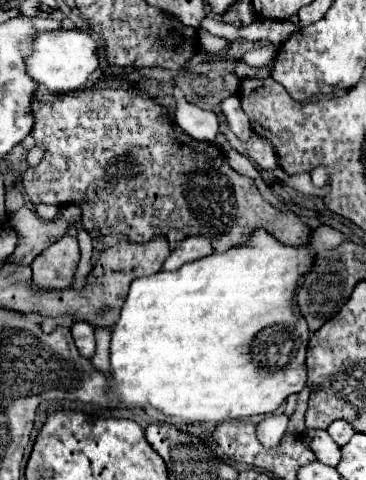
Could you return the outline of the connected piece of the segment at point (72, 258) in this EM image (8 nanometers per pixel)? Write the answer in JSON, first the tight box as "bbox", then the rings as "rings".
{"bbox":[32,235,80,289],"rings":[[[72,235],[62,237],[52,243],[44,253],[40,253],[32,263],[32,289],[70,289],[72,279],[80,261],[78,239]]]}

